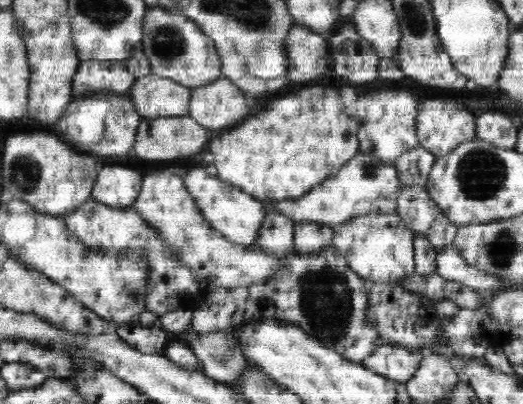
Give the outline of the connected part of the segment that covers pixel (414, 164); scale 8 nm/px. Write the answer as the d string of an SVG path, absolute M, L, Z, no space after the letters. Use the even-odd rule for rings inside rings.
M420 144L401 155L396 163L399 182L403 186L425 186L437 157L423 149Z

